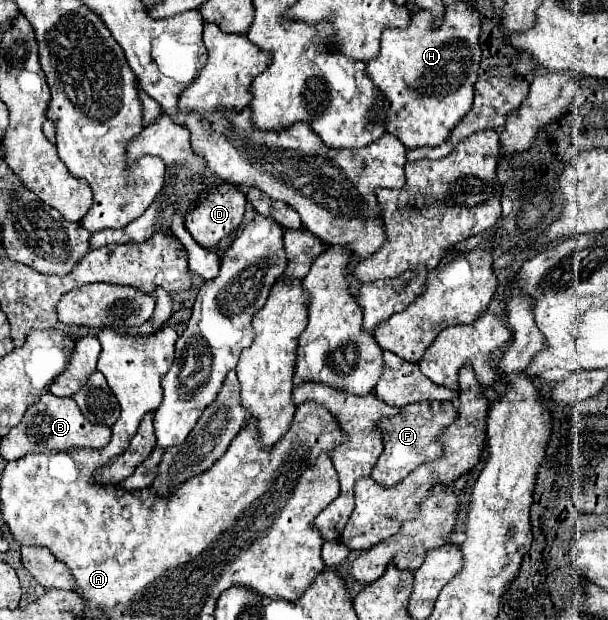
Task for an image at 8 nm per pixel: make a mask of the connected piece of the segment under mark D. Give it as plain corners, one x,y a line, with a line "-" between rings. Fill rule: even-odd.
222,184
222,186
216,186
216,188
210,188
208,196
204,196
198,206
186,214
186,220
184,220
184,226
186,230
192,234
192,238
206,250
216,250
218,242
226,236
230,236
240,224
242,224
242,218
244,218
244,210
246,210
246,196
236,188
236,186
230,186
230,184

